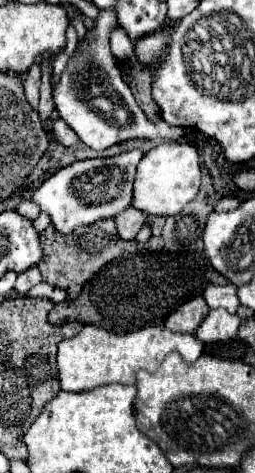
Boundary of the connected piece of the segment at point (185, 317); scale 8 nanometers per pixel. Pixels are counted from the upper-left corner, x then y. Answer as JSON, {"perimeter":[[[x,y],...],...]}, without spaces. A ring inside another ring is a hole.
{"perimeter":[[[196,296],[192,300],[188,300],[186,304],[182,304],[176,312],[172,312],[168,316],[168,320],[164,322],[164,326],[172,332],[182,332],[182,334],[190,332],[190,334],[194,334],[208,312],[210,312],[210,308],[206,306],[206,300],[202,296]]]}

